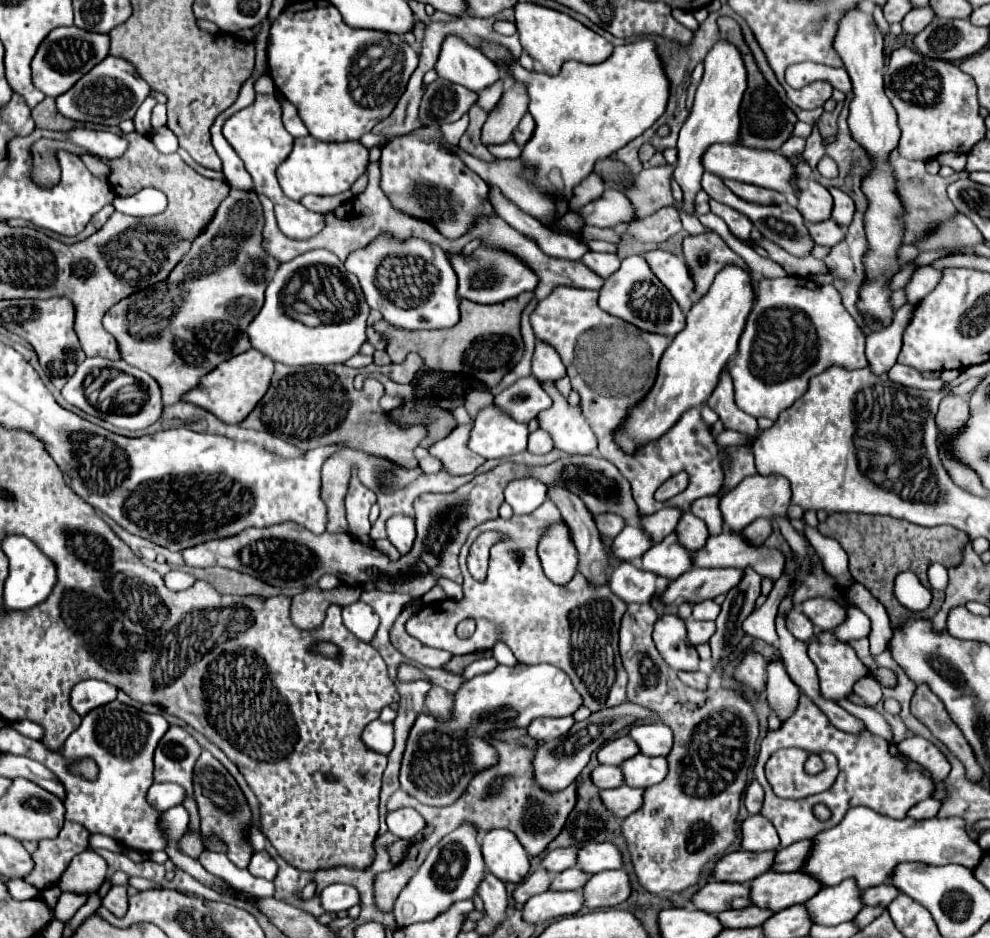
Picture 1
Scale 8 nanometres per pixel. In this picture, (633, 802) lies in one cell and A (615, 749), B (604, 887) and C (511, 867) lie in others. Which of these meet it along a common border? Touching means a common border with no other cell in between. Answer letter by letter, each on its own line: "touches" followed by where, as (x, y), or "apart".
A: apart
B: apart
C: apart

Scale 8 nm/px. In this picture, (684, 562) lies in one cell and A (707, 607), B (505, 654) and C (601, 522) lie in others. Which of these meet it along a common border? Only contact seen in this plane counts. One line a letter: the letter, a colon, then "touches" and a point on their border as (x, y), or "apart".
A: apart
B: apart
C: apart

